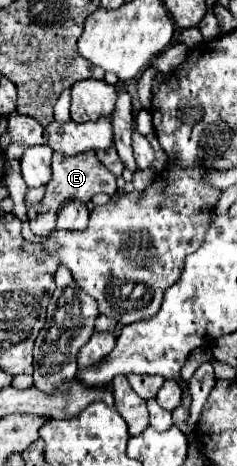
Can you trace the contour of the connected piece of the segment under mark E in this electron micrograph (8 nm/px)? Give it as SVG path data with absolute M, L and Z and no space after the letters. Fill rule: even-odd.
M84 151L78 153L78 157L62 157L62 153L54 153L52 161L52 179L45 186L46 191L41 200L40 211L36 219L32 221L32 233L34 235L48 235L56 229L56 217L64 203L68 201L80 201L88 203L96 193L116 193L116 177L98 161L96 151Z

